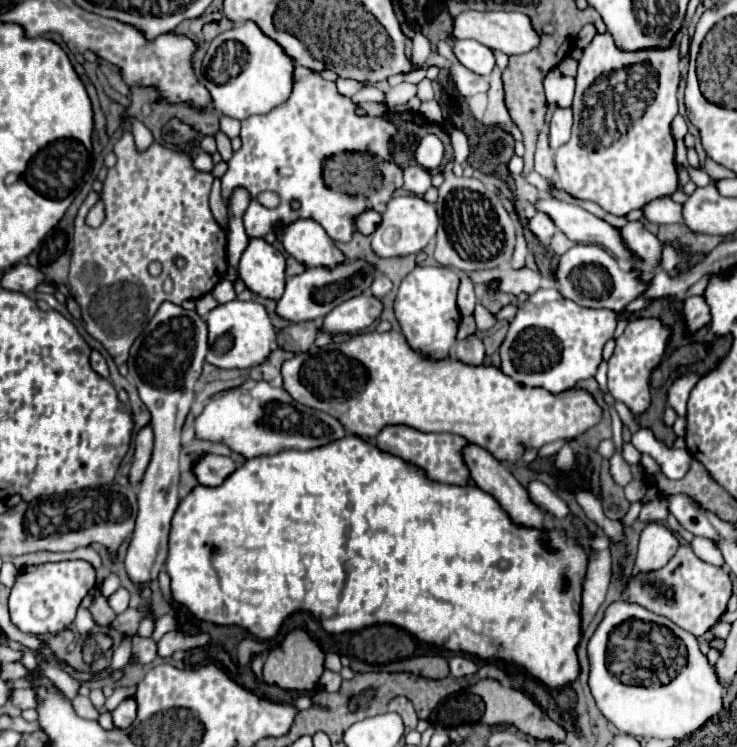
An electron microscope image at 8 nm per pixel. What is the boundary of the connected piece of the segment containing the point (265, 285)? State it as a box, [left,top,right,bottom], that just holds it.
[238,237,284,299]

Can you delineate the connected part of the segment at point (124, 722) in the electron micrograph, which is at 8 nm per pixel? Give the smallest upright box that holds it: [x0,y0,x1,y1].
[112,697,136,729]

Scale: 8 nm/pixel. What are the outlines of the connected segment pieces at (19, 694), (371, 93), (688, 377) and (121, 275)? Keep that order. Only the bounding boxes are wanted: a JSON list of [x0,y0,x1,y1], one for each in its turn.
[[10,689,36,709],[351,86,384,108],[668,373,700,415],[70,133,228,365]]

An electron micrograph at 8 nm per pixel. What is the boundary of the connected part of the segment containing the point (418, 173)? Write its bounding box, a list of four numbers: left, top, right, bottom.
[402,165,430,197]

